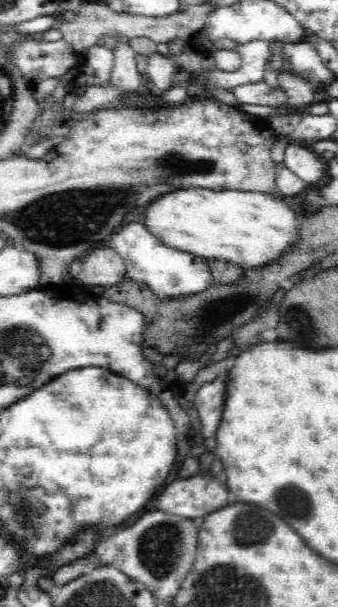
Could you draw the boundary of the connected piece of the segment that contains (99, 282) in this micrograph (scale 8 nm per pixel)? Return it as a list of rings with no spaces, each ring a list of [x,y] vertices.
[[[111,247],[93,250],[81,264],[82,271],[76,280],[86,285],[108,287],[126,276],[123,259]]]

